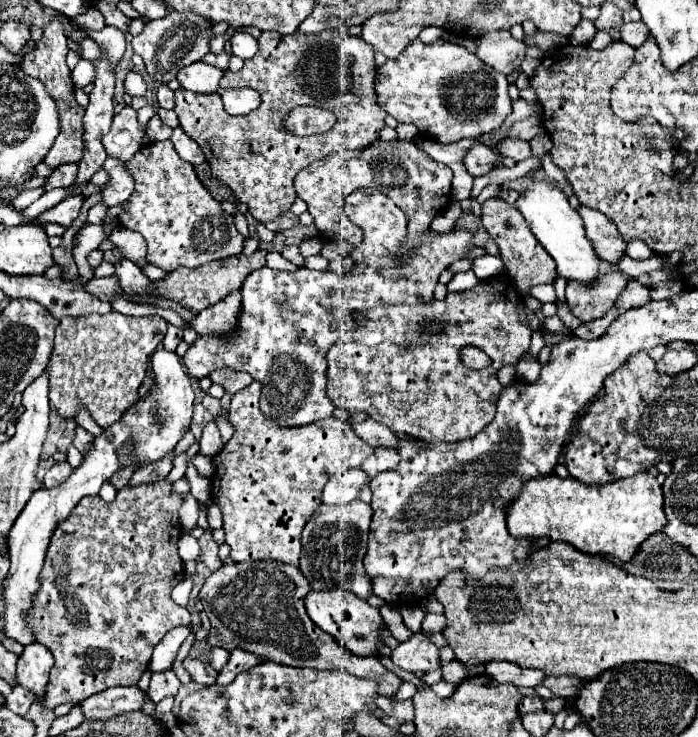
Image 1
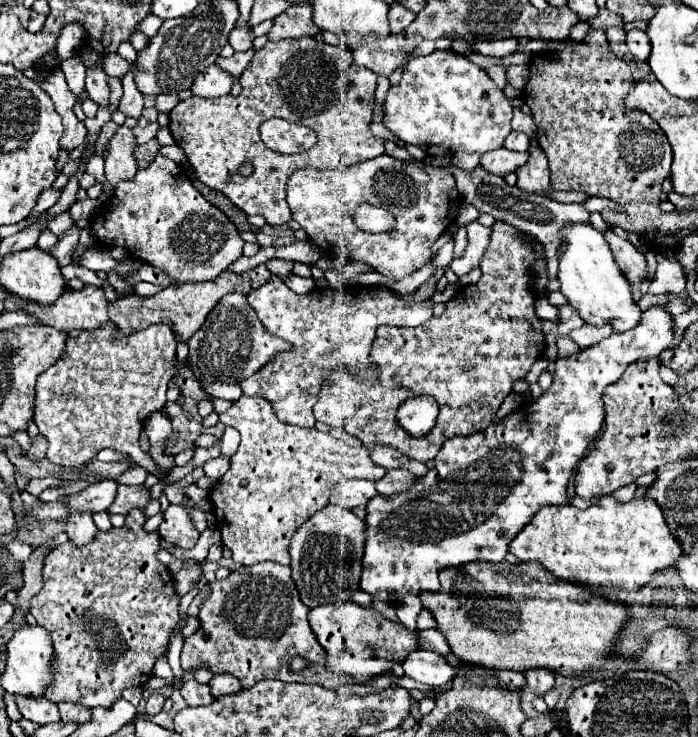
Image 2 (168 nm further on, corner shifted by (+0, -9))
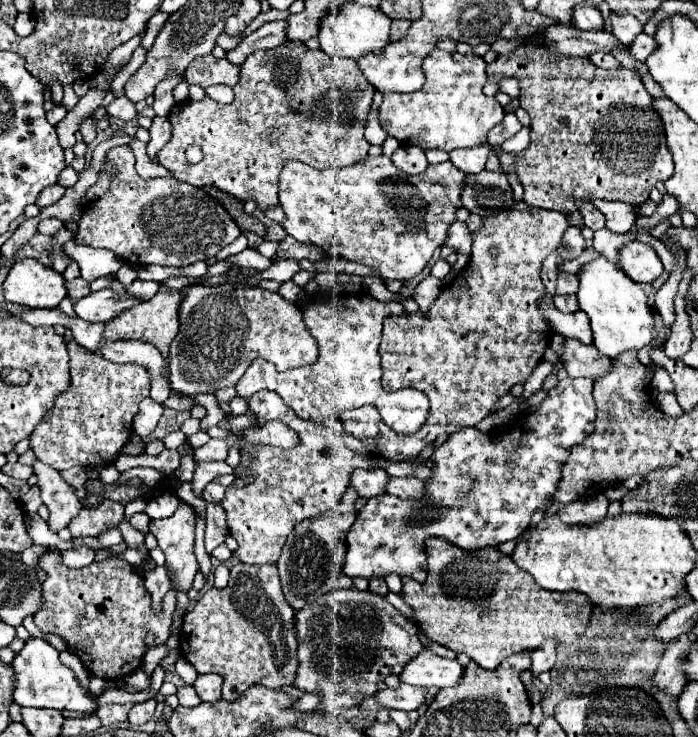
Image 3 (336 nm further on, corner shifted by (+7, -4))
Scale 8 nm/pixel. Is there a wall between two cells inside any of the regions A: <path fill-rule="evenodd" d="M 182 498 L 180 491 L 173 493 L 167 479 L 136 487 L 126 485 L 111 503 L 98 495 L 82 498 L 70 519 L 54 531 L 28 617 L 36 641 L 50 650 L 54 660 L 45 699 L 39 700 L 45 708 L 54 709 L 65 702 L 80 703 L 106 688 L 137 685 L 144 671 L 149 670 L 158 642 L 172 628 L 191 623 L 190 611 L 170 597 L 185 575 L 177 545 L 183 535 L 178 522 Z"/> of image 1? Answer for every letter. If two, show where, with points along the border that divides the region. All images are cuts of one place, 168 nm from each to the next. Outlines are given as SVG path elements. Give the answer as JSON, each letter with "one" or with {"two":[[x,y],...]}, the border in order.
{"A":"one"}

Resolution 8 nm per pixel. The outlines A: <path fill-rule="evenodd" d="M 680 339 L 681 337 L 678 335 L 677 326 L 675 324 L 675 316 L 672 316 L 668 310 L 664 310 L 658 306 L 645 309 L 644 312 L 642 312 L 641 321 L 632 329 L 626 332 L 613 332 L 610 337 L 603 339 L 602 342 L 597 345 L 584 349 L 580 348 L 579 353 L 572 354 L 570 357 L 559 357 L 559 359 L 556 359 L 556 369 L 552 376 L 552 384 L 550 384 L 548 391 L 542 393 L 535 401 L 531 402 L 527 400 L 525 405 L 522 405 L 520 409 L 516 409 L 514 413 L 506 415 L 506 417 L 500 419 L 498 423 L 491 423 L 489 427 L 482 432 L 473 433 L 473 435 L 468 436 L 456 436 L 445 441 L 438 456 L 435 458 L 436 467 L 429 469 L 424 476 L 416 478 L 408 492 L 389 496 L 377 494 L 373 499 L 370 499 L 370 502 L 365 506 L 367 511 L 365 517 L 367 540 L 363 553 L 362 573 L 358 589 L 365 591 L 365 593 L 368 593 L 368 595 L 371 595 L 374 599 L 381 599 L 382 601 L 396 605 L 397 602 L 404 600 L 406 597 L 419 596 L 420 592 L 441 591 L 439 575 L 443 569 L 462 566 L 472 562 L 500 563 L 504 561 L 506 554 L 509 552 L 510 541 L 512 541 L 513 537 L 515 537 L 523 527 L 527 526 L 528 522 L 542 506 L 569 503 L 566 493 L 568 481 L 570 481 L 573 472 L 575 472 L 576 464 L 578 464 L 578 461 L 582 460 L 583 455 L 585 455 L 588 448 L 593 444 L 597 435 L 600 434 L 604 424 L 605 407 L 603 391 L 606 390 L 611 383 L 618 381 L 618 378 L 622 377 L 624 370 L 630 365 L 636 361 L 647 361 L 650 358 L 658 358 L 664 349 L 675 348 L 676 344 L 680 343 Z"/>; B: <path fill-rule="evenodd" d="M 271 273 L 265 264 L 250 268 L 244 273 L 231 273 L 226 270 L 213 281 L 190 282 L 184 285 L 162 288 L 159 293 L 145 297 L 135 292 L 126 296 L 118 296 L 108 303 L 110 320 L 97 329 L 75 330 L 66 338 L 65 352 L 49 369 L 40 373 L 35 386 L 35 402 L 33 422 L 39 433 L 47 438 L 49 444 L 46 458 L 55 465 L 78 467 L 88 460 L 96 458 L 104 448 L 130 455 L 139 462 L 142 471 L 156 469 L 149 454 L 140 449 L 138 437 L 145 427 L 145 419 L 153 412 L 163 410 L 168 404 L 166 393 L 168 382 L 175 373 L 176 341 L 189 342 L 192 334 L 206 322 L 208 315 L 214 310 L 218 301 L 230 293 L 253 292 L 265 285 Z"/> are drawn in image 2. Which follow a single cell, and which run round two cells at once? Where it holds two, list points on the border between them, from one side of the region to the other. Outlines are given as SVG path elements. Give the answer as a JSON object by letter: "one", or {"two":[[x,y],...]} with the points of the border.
{"A":"one","B":{"two":[[109,321],[111,320],[124,333],[143,329],[150,324],[164,323],[178,338]]}}

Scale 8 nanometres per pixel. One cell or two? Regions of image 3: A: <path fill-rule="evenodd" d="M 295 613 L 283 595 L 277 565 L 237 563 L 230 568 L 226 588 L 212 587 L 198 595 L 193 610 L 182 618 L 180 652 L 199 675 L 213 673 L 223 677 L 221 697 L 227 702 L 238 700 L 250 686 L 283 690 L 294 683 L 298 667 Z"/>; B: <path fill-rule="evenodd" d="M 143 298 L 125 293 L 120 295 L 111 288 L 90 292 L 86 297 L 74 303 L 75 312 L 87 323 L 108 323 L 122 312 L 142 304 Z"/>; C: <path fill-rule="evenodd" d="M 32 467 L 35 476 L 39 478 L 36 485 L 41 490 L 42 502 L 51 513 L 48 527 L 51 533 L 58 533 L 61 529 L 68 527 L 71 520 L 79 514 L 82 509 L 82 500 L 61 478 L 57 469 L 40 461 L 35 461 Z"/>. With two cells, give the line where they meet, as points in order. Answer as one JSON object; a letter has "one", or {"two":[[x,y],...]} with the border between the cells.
{"A":"one","B":"one","C":"one"}

